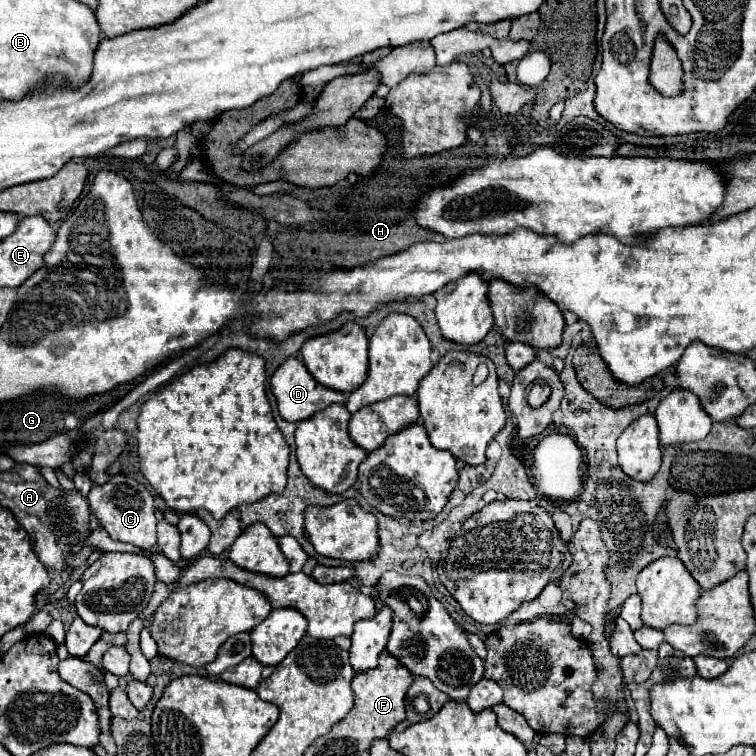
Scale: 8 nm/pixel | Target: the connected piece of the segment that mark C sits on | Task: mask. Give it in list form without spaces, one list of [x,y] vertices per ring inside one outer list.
[[[116,474],[110,482],[102,486],[92,486],[90,490],[90,510],[100,520],[100,526],[110,534],[112,540],[130,542],[138,548],[150,550],[156,544],[156,516],[154,516],[154,498],[150,490],[138,484],[130,476]]]

